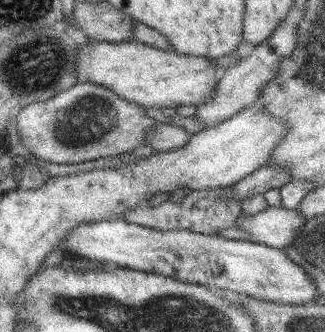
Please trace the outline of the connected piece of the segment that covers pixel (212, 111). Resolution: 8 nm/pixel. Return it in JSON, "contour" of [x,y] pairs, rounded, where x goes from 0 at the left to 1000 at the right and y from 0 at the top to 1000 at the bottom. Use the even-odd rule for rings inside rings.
{"contour":[[[862,78],[843,87],[812,123],[785,133],[766,169],[745,172],[680,214],[665,265],[612,313],[603,316],[594,355],[609,367],[646,380],[708,355],[754,322],[785,313],[797,277],[818,247],[849,235],[852,193],[868,172],[892,163],[908,136],[908,78]],[[892,127],[892,133],[886,133]]]}

